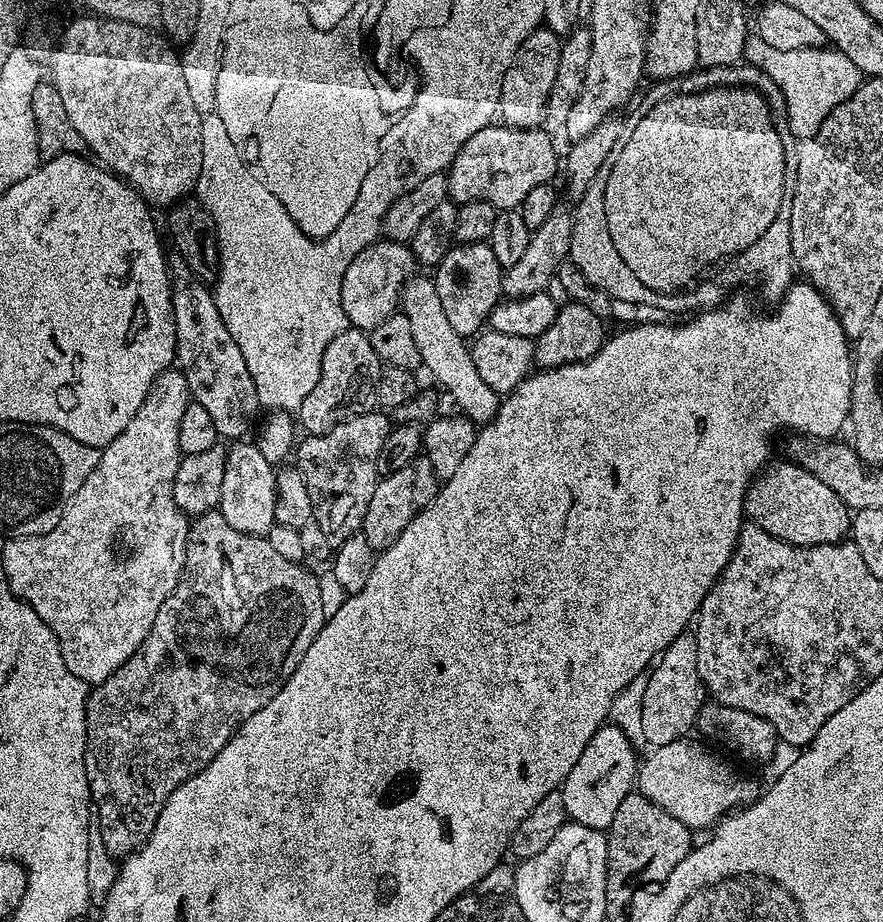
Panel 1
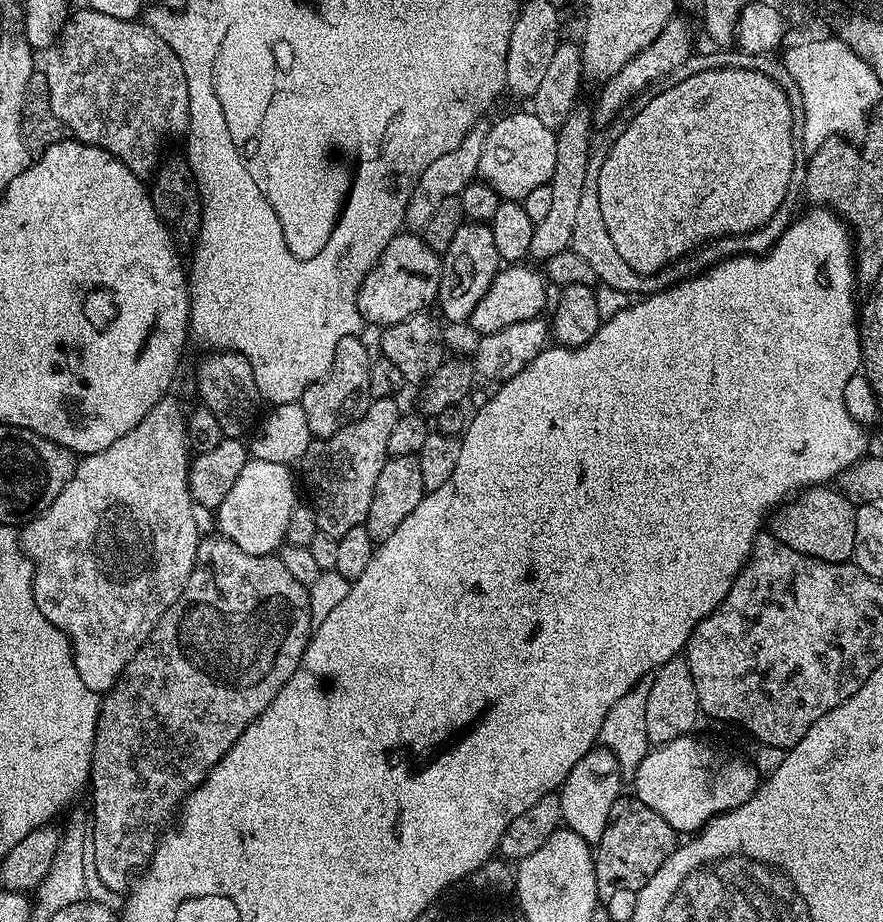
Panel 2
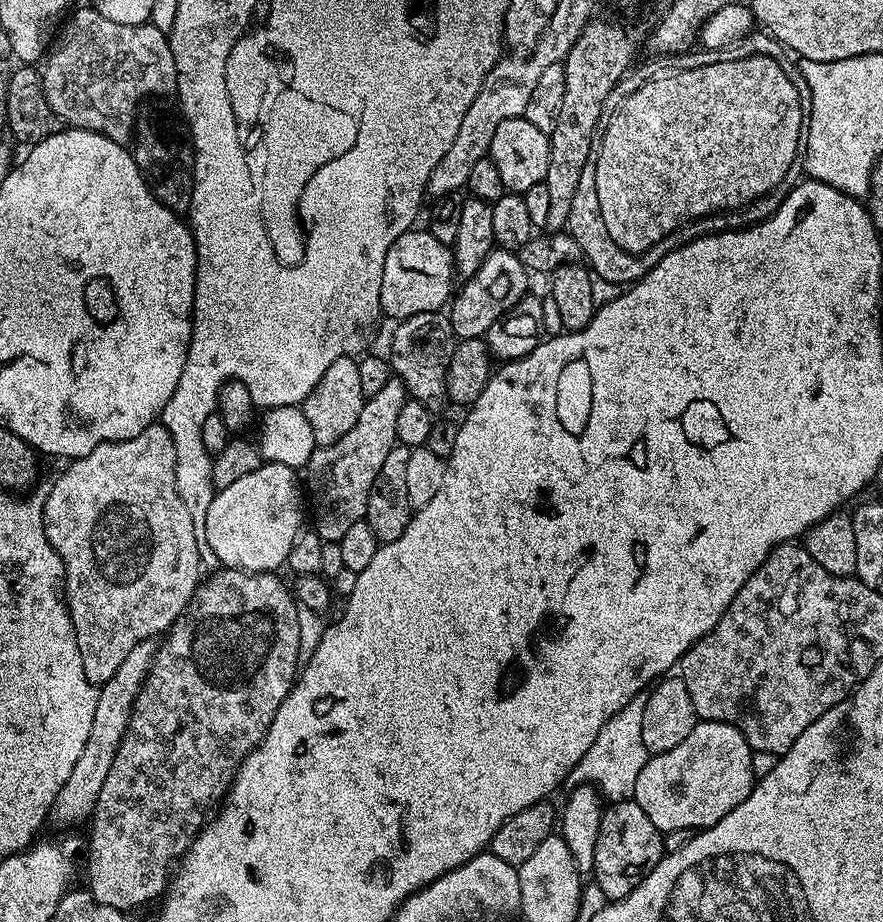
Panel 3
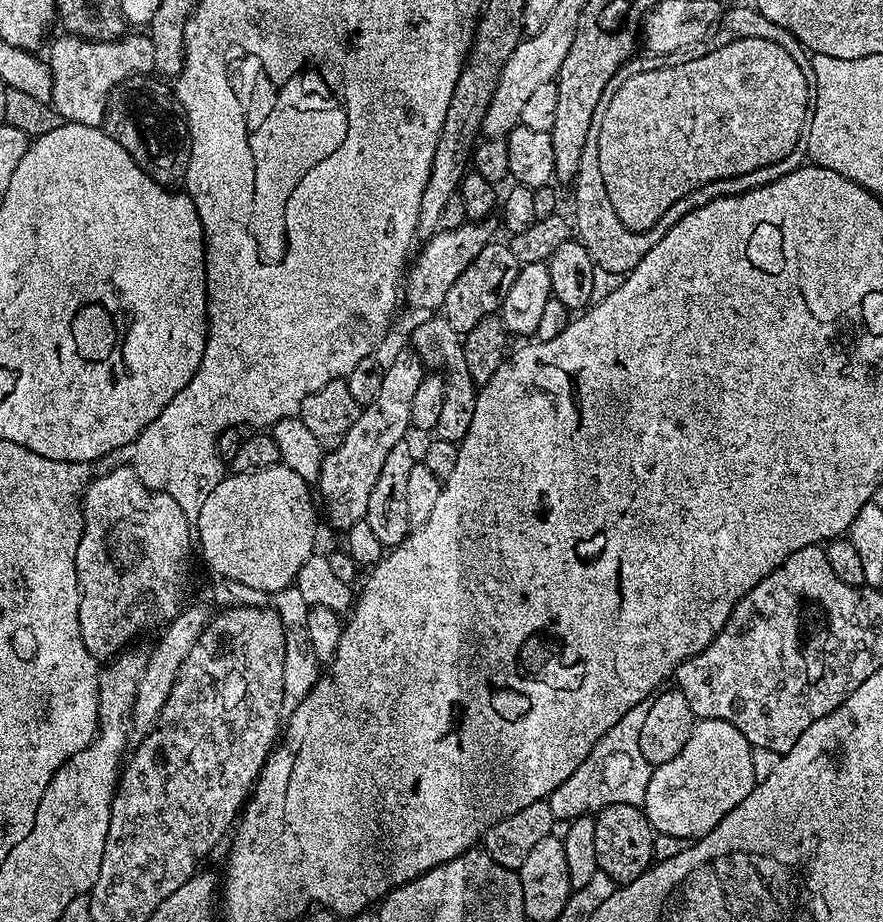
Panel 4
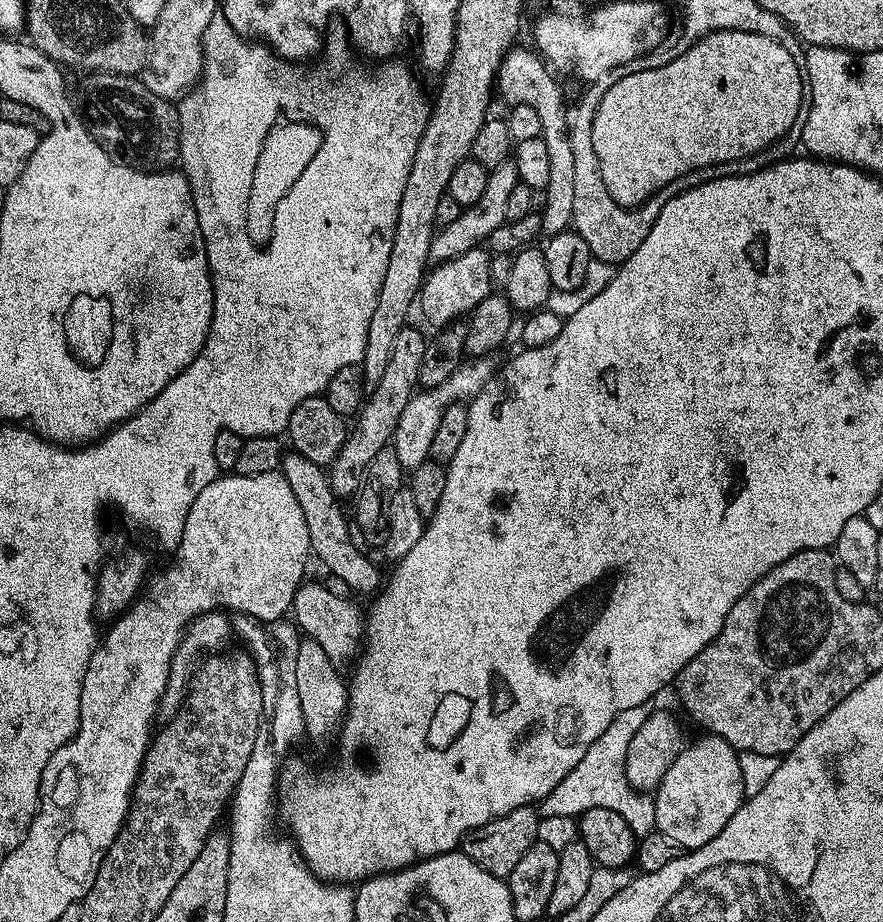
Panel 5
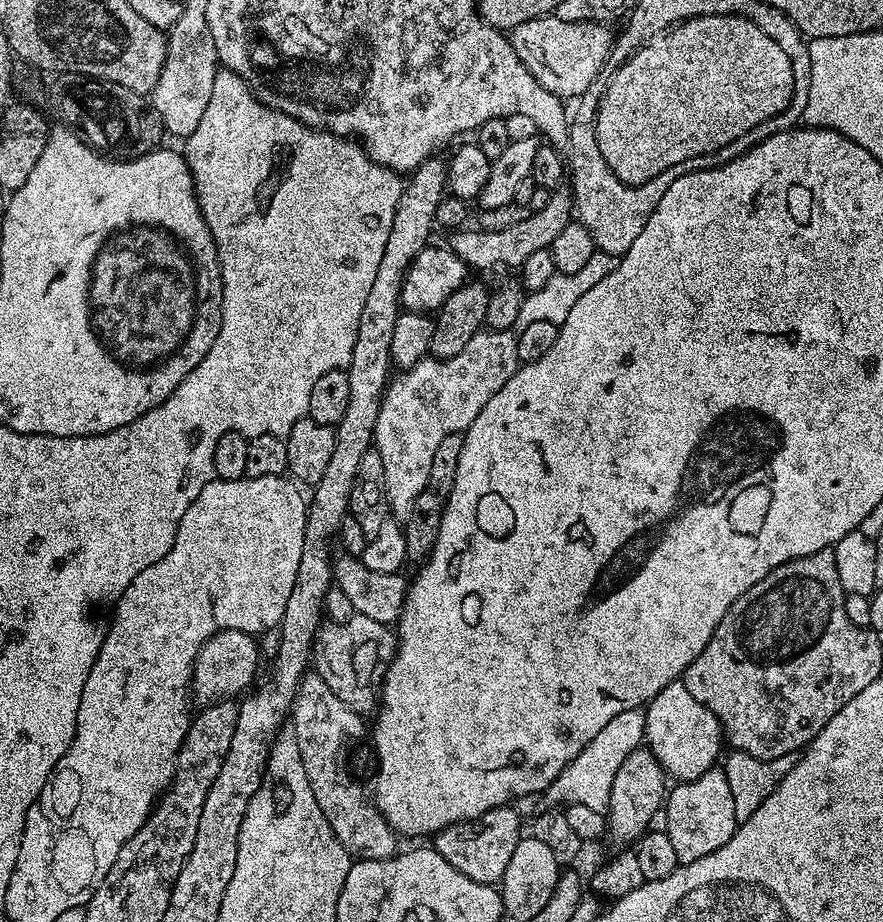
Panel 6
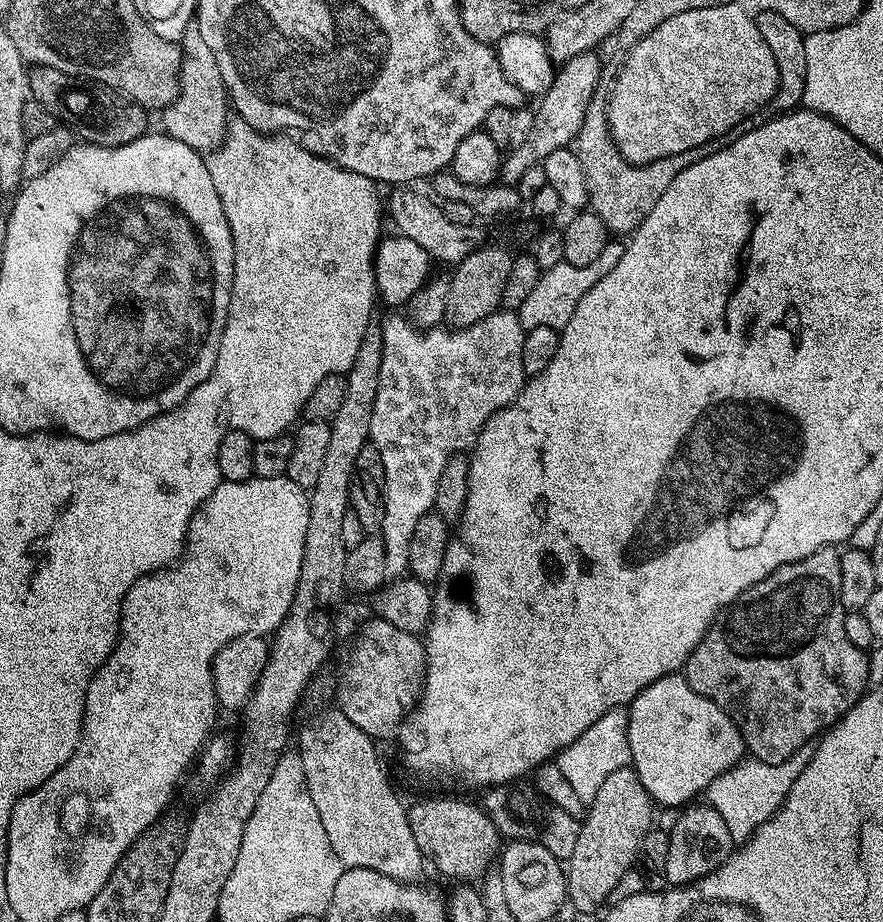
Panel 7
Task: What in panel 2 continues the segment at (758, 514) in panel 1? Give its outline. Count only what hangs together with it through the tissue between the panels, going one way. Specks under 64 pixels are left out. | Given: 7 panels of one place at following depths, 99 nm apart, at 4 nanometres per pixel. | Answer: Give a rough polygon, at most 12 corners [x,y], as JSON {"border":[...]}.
{"border":[[805,488],[771,513],[770,535],[847,564],[857,505]]}

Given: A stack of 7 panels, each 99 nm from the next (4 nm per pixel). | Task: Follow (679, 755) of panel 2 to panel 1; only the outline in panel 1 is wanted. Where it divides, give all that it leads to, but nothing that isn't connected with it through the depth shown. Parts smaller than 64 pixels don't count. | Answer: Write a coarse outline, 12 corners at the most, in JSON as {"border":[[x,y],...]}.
{"border":[[685,738],[653,747],[638,791],[693,830],[760,784]]}

